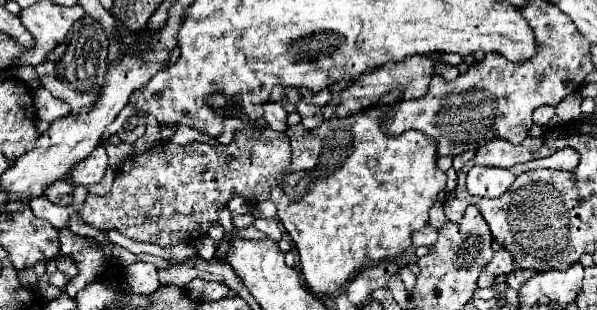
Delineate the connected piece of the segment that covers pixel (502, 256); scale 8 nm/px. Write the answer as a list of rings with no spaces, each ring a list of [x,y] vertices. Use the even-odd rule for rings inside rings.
[[[499,250],[495,252],[493,260],[485,266],[485,272],[491,272],[495,276],[501,276],[501,274],[511,274],[515,272],[517,266],[515,266],[515,258],[511,256],[509,250]]]

